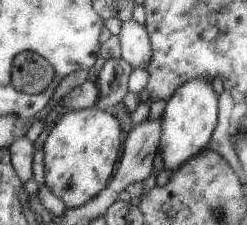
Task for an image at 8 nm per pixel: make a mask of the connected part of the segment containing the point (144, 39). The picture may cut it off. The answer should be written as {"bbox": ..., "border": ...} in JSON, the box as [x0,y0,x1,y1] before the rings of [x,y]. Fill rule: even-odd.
{"bbox":[118,20,153,69],"border":[[[126,20],[118,34],[121,39],[122,58],[134,69],[149,69],[153,58],[153,43],[148,27],[138,21]]]}

